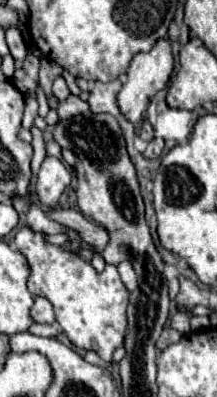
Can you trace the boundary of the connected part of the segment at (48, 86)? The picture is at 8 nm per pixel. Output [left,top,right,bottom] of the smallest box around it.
[39,58,63,109]

